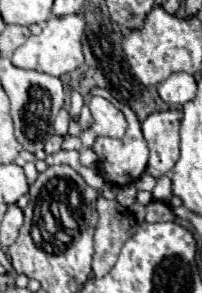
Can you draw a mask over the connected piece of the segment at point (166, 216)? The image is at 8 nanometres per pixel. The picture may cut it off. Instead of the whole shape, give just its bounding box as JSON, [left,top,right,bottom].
[146,202,176,222]

